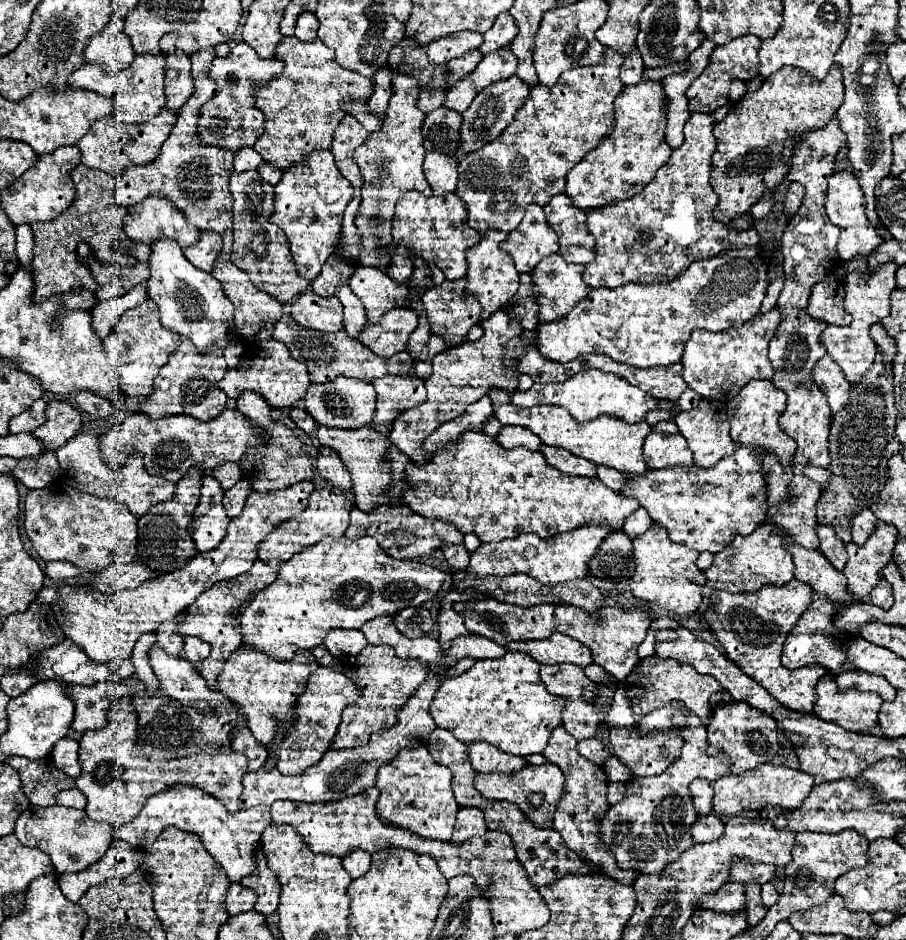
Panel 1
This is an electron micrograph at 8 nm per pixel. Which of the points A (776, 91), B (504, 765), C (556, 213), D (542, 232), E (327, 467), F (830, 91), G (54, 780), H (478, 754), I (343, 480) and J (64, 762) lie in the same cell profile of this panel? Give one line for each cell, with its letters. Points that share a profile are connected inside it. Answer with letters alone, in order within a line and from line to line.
A F
B H
C
D
E I
G
J

